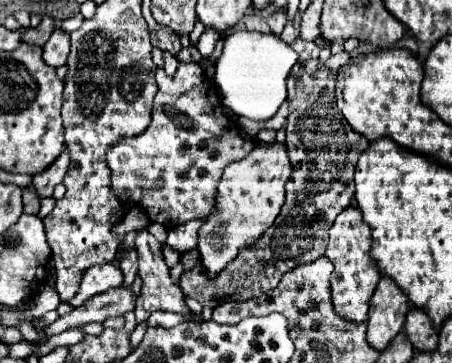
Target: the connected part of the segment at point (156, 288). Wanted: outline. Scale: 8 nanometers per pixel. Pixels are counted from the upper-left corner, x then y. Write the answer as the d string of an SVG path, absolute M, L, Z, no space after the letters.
M141 229L137 233L137 253L139 253L139 277L143 281L143 287L141 287L141 295L137 297L137 303L135 303L135 319L137 323L143 323L149 319L149 315L153 311L173 311L173 313L181 313L181 315L191 315L189 307L185 305L185 295L181 291L179 285L175 285L171 279L169 279L169 269L161 257L161 243L147 233L147 229Z

